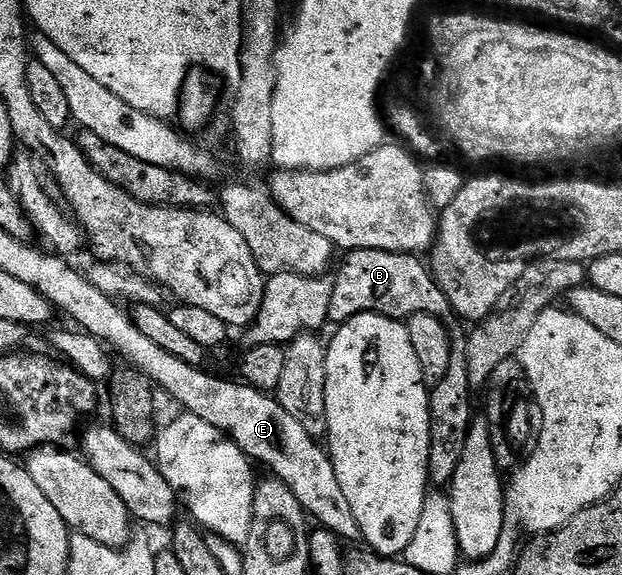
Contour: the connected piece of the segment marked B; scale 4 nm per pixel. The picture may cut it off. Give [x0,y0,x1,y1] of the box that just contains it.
[330,250,475,488]

